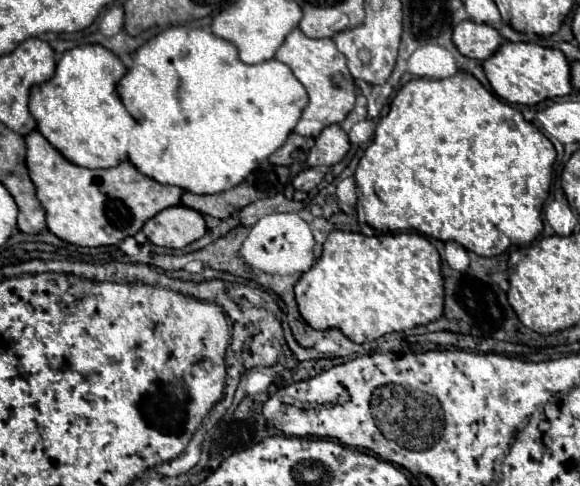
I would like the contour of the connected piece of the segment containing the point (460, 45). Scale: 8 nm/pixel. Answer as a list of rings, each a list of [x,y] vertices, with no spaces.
[[[462,21],[454,27],[452,33],[452,41],[456,45],[456,49],[470,59],[478,59],[484,61],[488,59],[498,45],[504,41],[500,37],[500,33],[484,23],[474,23],[474,21]]]

